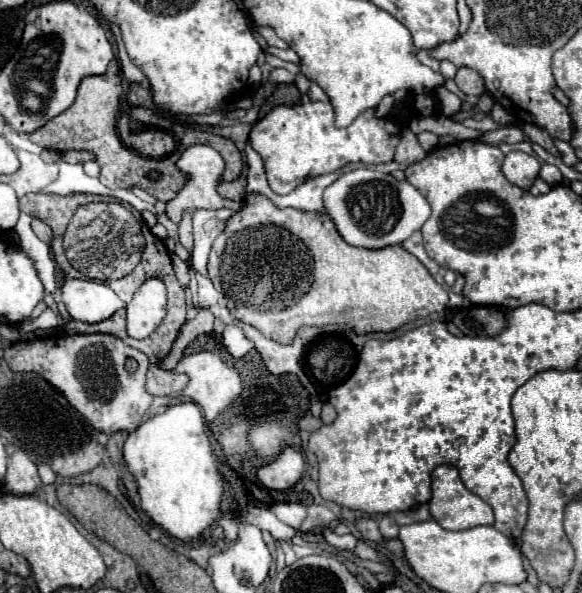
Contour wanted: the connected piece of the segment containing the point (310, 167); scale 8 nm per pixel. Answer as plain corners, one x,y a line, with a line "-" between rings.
305,102
297,106
277,106
273,108
263,120
253,124
251,128
251,146
261,154
265,162
265,172
269,186
275,194
289,194
293,188
297,188
299,182
321,176
323,172
335,172
335,168
341,168
349,162
363,162
363,164
381,164
393,160
393,146
399,142
399,128
383,118
375,118
373,110
363,112
351,126
347,128
335,128
333,126
333,108
329,102

